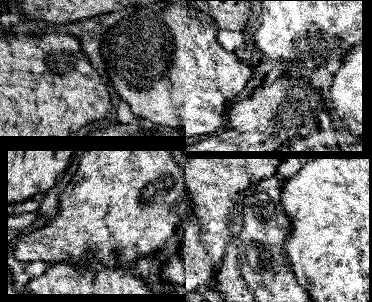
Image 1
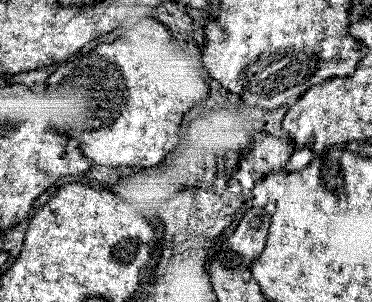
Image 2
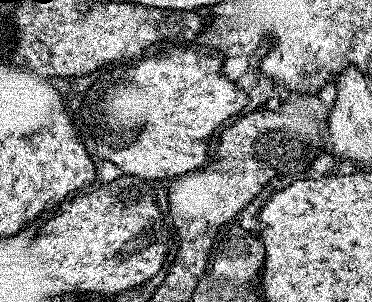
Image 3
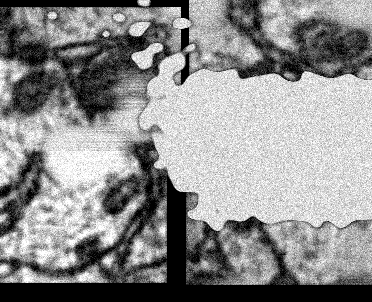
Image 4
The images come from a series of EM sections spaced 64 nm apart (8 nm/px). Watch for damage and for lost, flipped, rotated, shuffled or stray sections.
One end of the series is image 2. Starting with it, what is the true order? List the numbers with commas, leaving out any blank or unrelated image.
2, 4, 1, 3

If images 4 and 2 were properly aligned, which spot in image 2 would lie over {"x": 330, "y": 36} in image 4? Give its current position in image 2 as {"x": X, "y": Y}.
{"x": 285, "y": 61}

